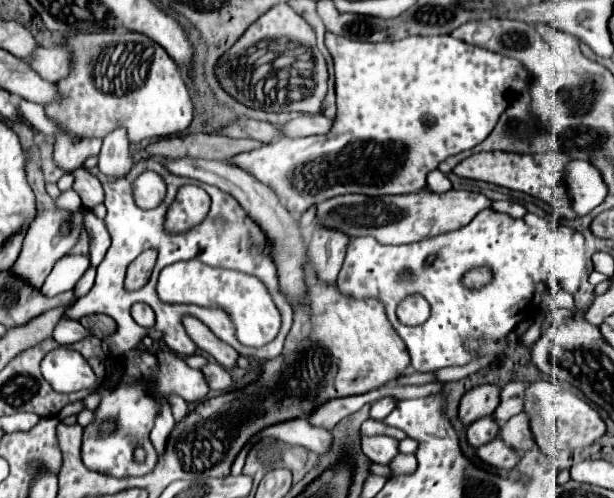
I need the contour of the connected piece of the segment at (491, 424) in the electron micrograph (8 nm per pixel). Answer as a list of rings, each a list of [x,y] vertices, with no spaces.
[[[485,416],[467,428],[467,442],[469,442],[469,446],[479,448],[479,446],[491,442],[493,438],[497,438],[497,432],[499,432],[499,424],[495,422],[495,418]]]

